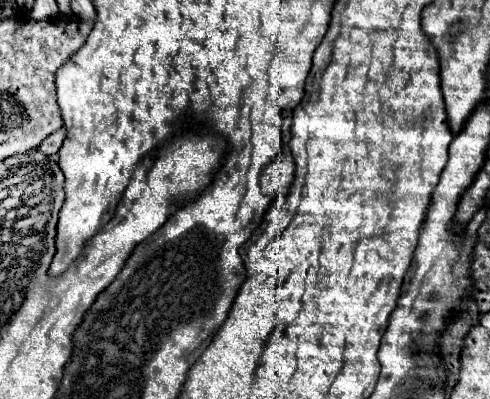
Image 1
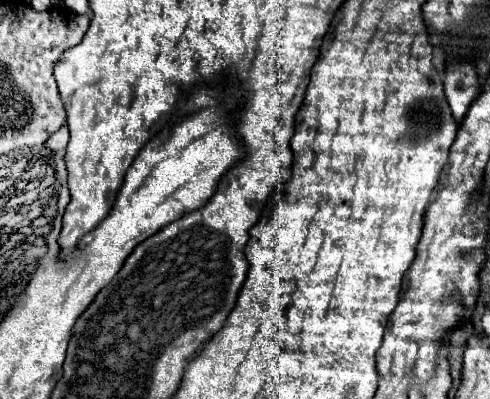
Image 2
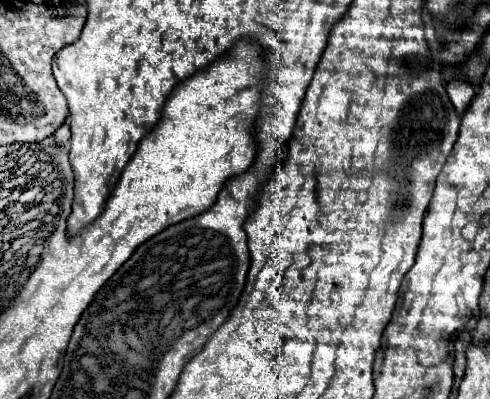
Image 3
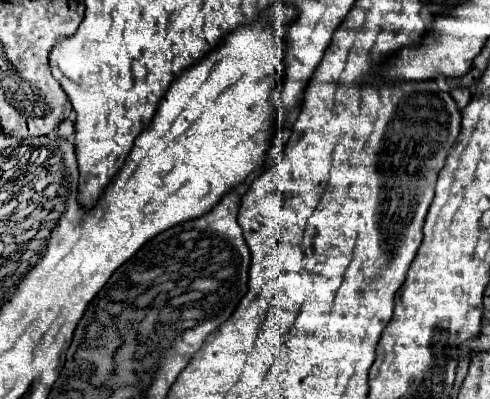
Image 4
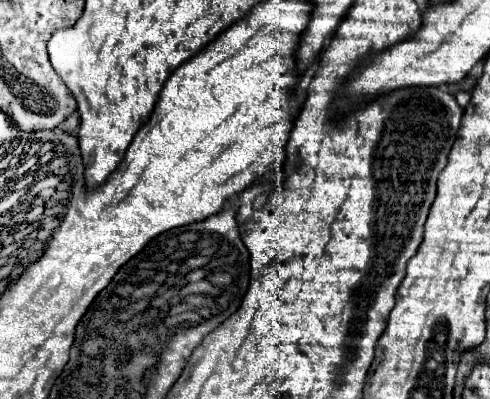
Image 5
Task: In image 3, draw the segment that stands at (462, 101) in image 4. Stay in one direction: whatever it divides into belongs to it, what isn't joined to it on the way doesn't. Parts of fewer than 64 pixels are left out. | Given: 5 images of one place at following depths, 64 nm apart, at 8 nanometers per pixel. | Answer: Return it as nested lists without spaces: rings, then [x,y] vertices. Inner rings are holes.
[[[452,80],[446,84],[446,92],[448,92],[458,116],[462,116],[474,98],[474,86],[468,80]]]

